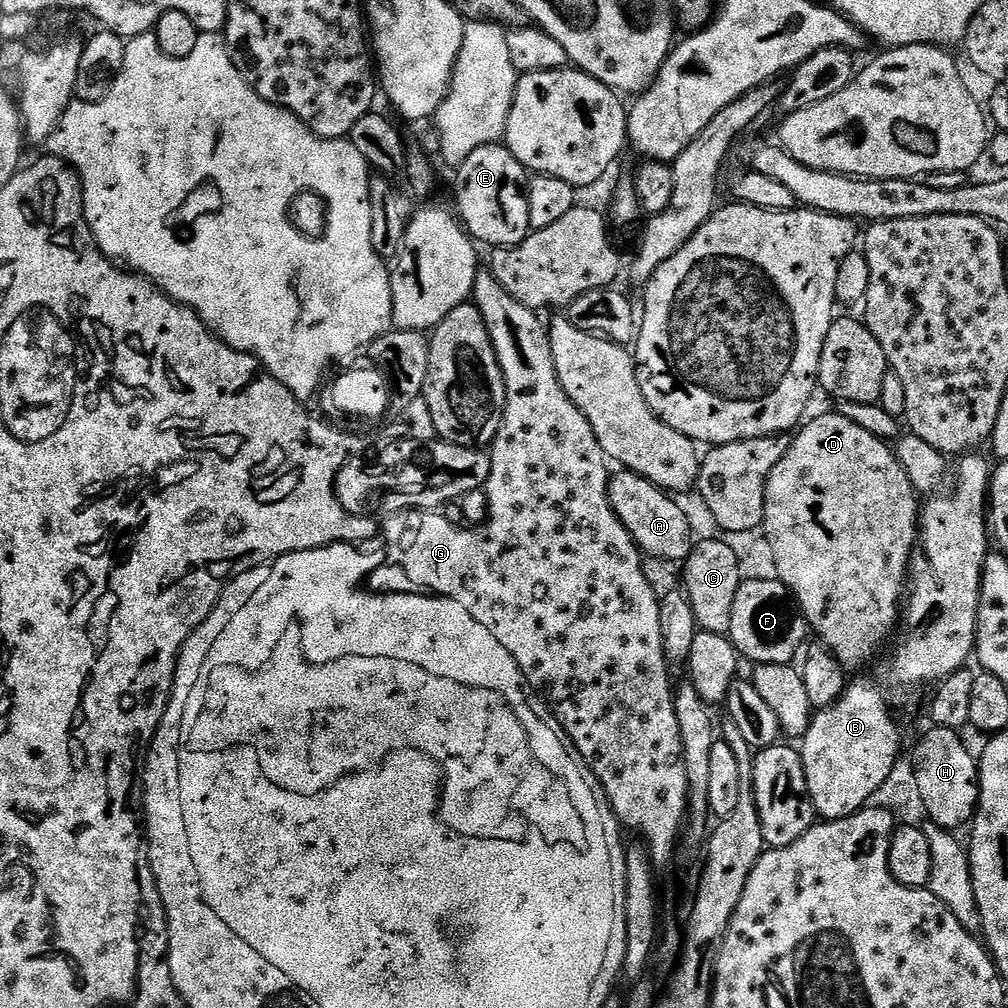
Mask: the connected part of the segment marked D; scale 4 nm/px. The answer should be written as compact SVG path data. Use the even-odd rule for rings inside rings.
M839 414L820 416L817 420L810 420L795 433L796 440L794 436L782 462L778 462L778 466L774 466L774 470L766 482L762 531L769 540L769 548L774 554L777 579L788 587L796 607L800 609L800 615L804 617L805 625L811 631L812 628L816 631L816 636L820 639L817 641L836 657L841 667L851 670L851 668L862 667L879 650L880 644L886 643L885 645L887 645L897 631L898 605L906 592L906 581L910 575L910 557L918 539L918 500L916 504L918 496L912 483L900 469L900 463L896 460L893 449L885 441L879 440L874 434L869 434L867 430L862 430L862 426L854 426L854 422L850 422L850 418Z

